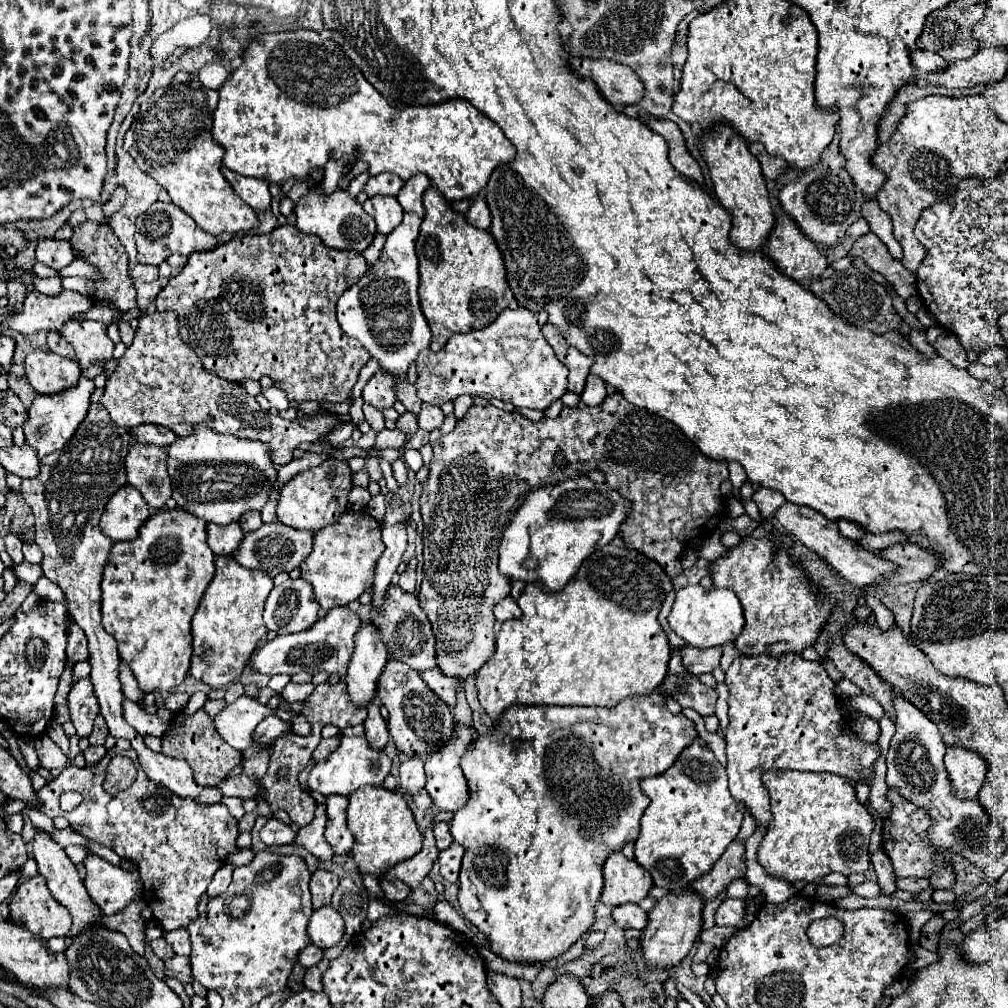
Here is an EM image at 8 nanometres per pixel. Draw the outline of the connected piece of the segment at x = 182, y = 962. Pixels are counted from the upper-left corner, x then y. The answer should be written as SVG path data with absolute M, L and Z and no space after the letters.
M176 955L176 957L168 959L166 965L164 965L164 973L166 973L168 977L178 979L180 983L192 983L192 981L194 981L194 979L192 979L192 969L190 969L190 959L188 959L188 957Z

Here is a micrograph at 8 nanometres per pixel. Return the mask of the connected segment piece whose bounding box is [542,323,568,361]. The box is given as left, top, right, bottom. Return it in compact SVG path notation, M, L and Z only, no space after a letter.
M546 323L546 325L542 327L542 333L544 333L546 341L554 347L556 357L562 361L562 359L566 357L566 351L568 351L568 343L566 343L566 339L564 339L564 337L560 335L560 331L556 331L556 327L552 327L550 323Z

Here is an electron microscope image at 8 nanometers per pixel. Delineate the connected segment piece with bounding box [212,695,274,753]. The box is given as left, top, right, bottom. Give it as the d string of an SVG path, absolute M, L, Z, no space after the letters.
M240 695L232 705L226 705L222 711L218 711L212 721L222 739L236 751L244 753L250 749L250 735L254 733L256 725L268 715L274 715L268 705L260 705L256 699Z

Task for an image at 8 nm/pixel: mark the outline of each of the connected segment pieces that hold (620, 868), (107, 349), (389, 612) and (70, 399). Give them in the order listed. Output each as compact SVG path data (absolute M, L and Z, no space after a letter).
M612 853L604 863L604 887L600 899L612 907L640 903L652 885L648 871L634 859L626 859L622 853Z
M90 319L68 321L58 333L74 347L82 369L86 369L94 361L106 363L108 359L112 359L114 343L108 339L104 323Z
M390 585L388 595L386 595L386 603L384 603L384 611L376 613L372 611L372 621L378 625L382 641L388 647L388 653L410 665L416 671L426 671L426 669L434 669L436 667L436 639L432 635L432 627L422 611L422 607L418 605L416 595L410 595L406 591L402 591L396 585Z
M82 375L78 379L76 387L68 387L68 389L56 393L56 395L38 395L32 401L32 407L28 409L28 419L24 423L24 435L26 435L26 443L36 449L40 459L50 455L52 451L64 447L64 443L74 435L76 427L80 425L80 421L88 413L92 391L94 391L92 379Z

